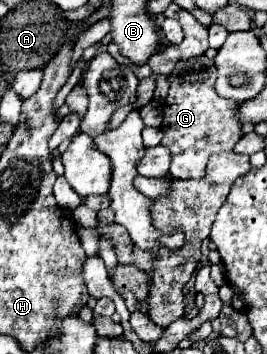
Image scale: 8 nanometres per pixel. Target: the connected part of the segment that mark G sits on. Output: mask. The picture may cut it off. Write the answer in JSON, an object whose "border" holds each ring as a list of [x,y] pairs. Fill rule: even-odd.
{"border":[[[196,56],[188,60],[180,60],[174,72],[184,74],[170,74],[170,90],[164,100],[164,138],[162,144],[170,150],[170,176],[174,178],[202,178],[206,162],[210,154],[232,150],[232,146],[242,136],[240,122],[236,122],[236,102],[222,98],[214,90],[216,82],[216,68],[212,60],[206,56]]]}

